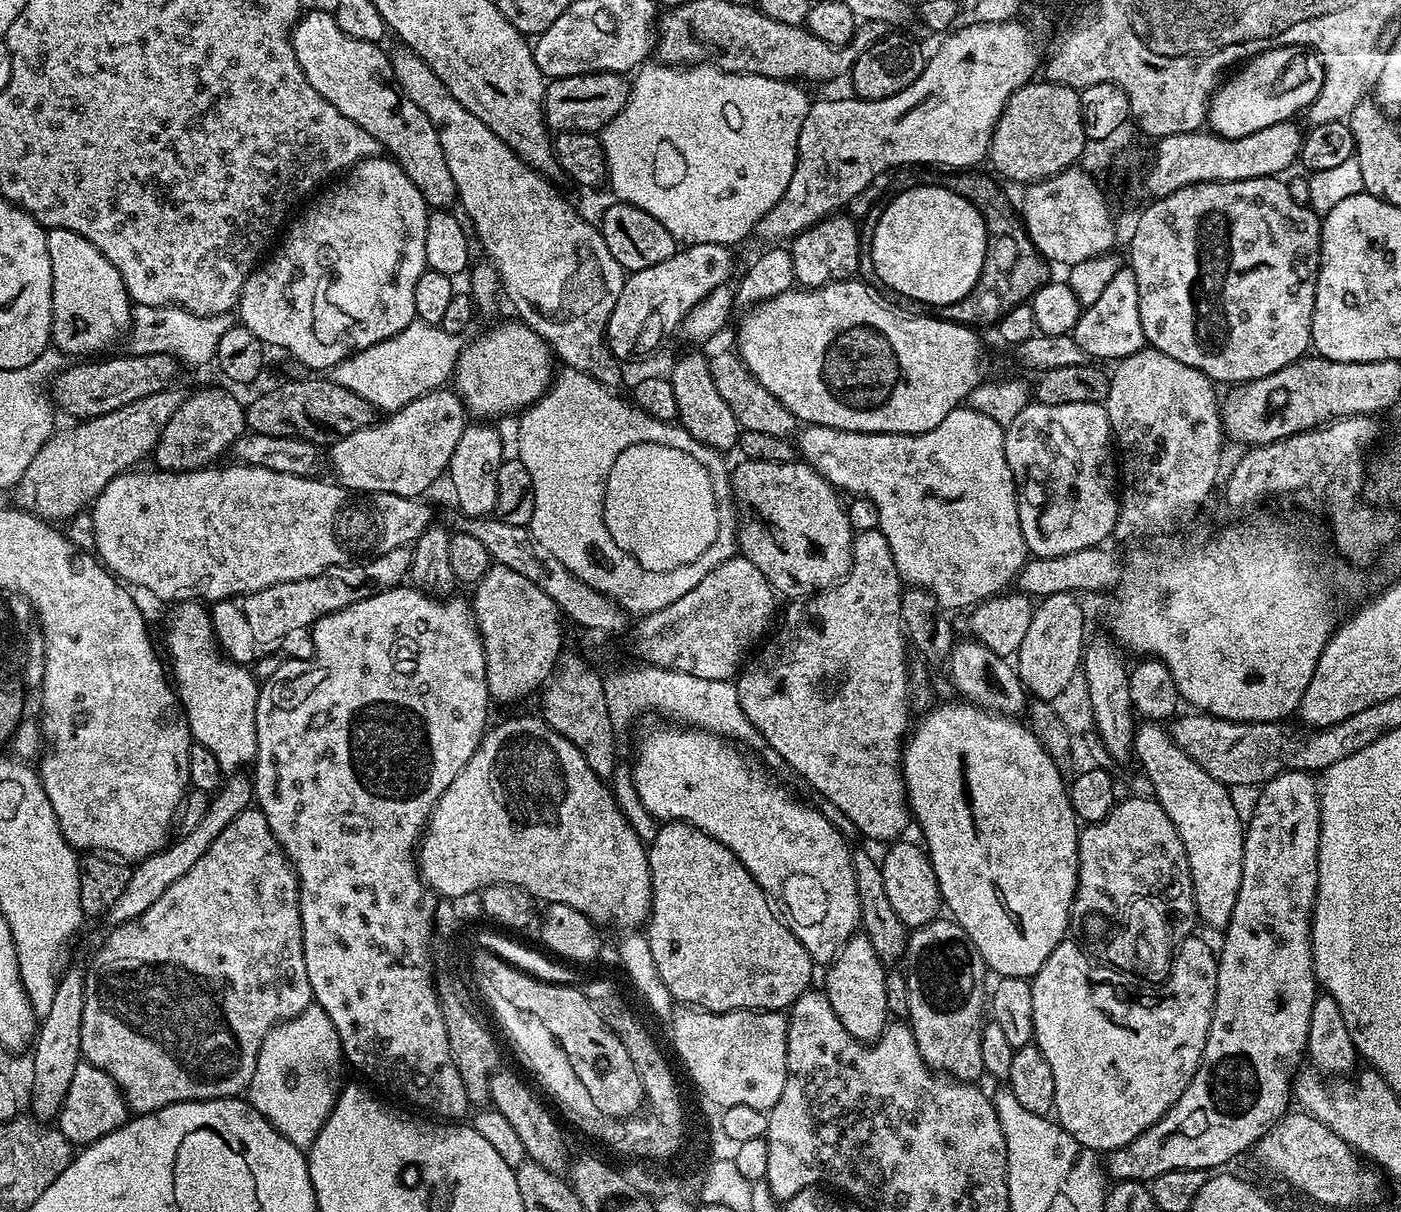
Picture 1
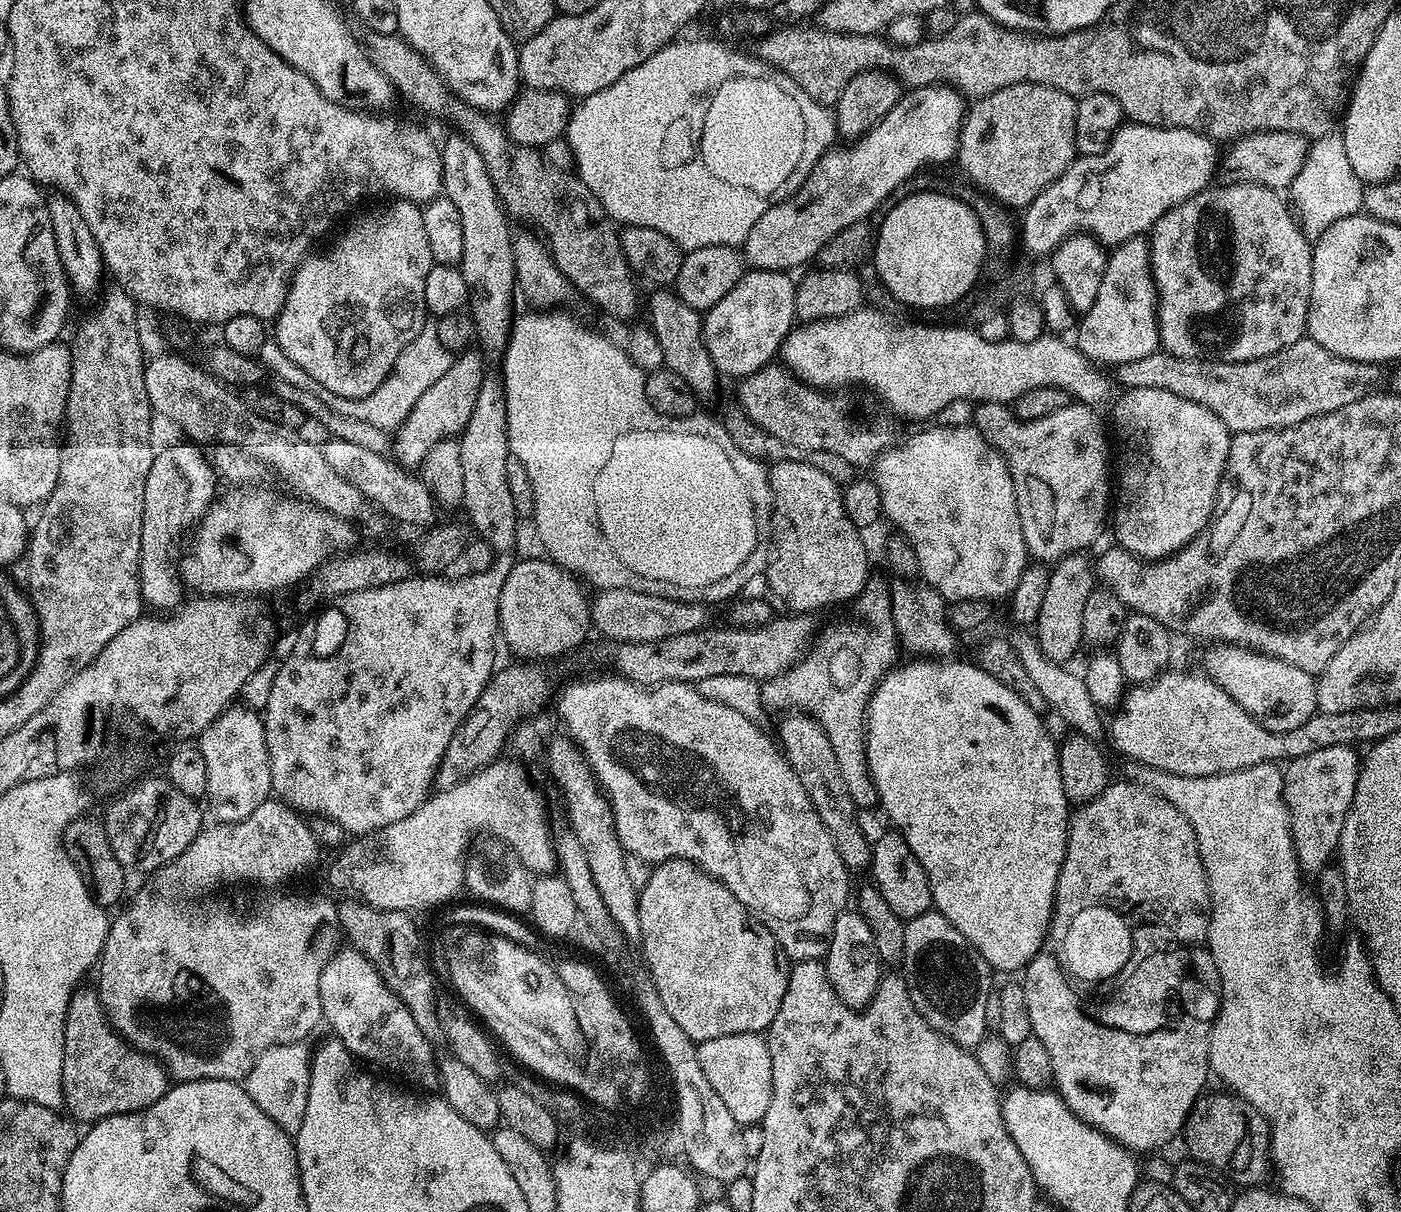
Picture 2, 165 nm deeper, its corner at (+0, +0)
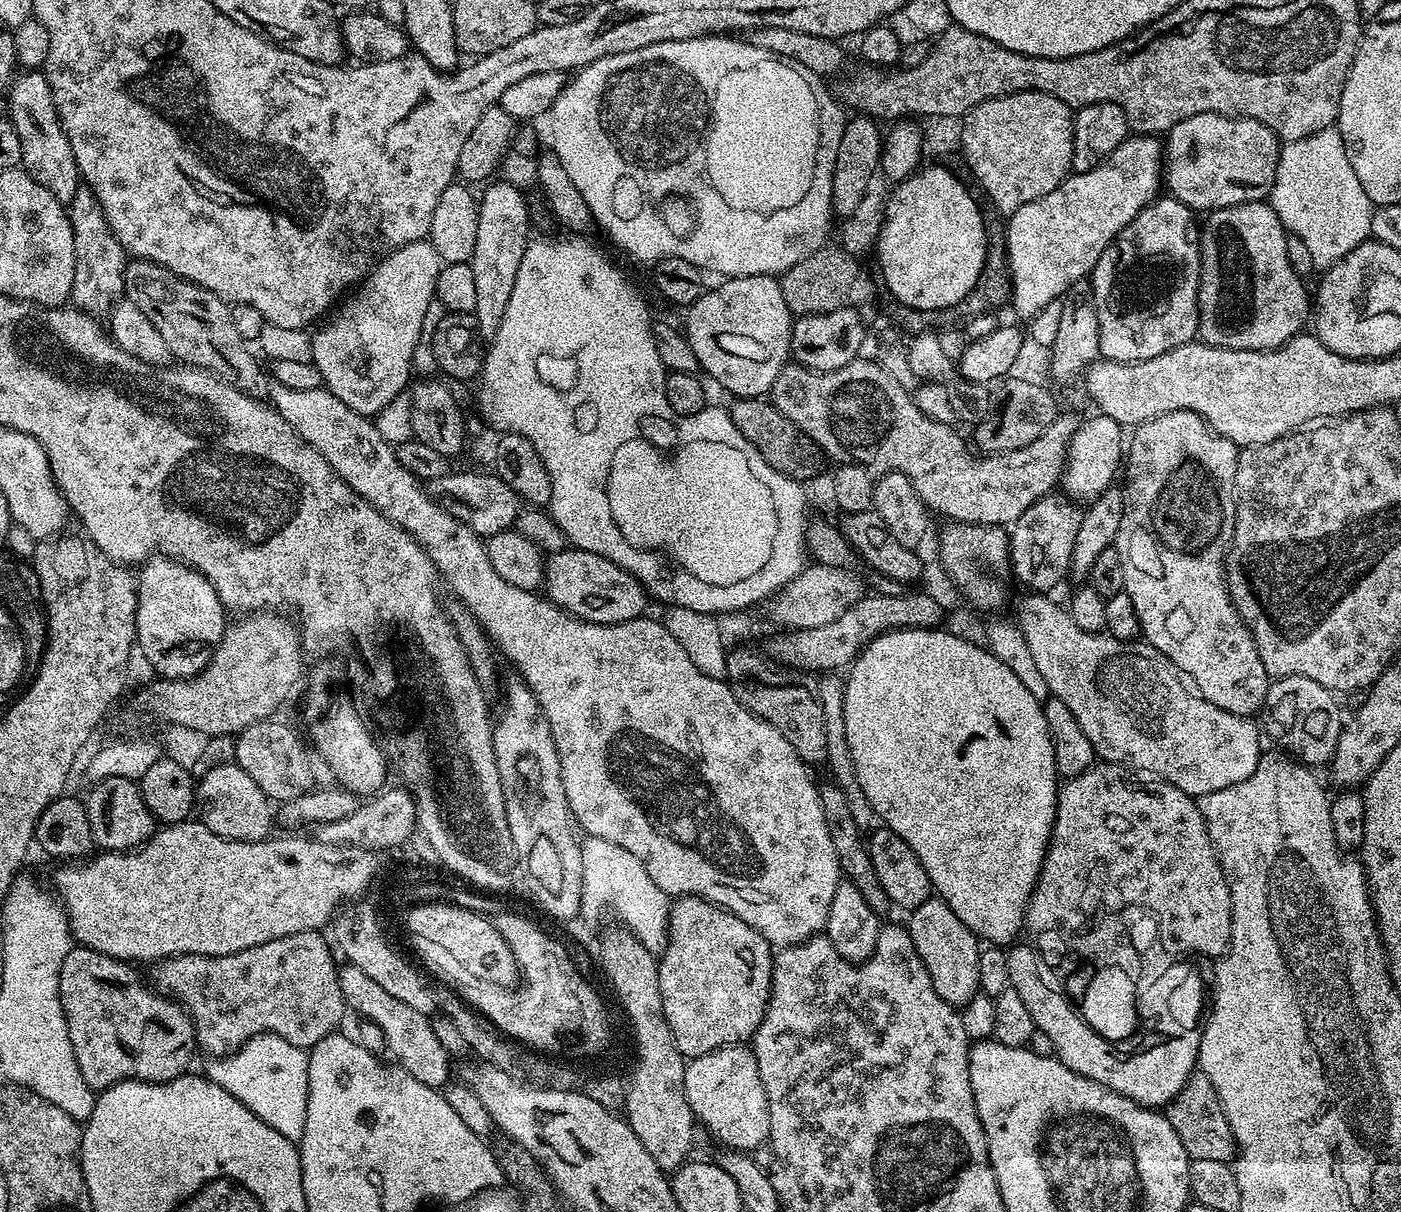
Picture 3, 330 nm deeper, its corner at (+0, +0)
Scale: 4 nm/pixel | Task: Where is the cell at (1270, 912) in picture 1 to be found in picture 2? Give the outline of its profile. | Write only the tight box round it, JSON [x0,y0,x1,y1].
[1284,744,1362,873]

